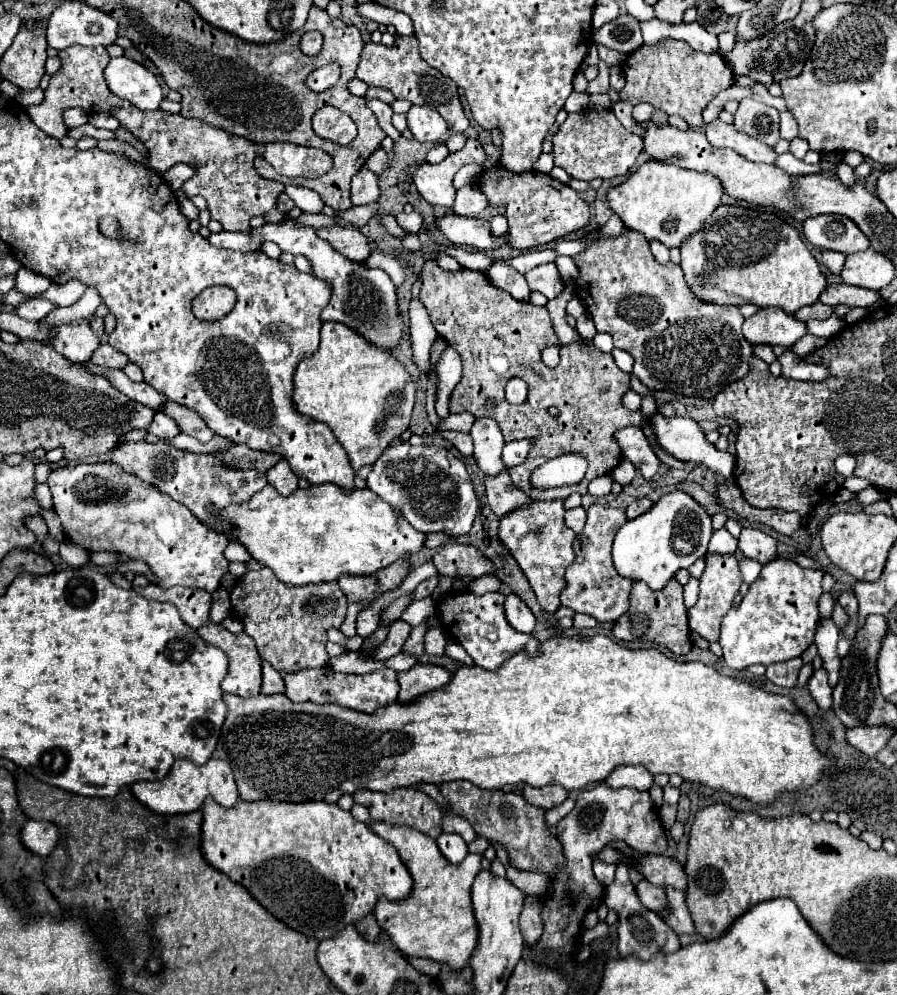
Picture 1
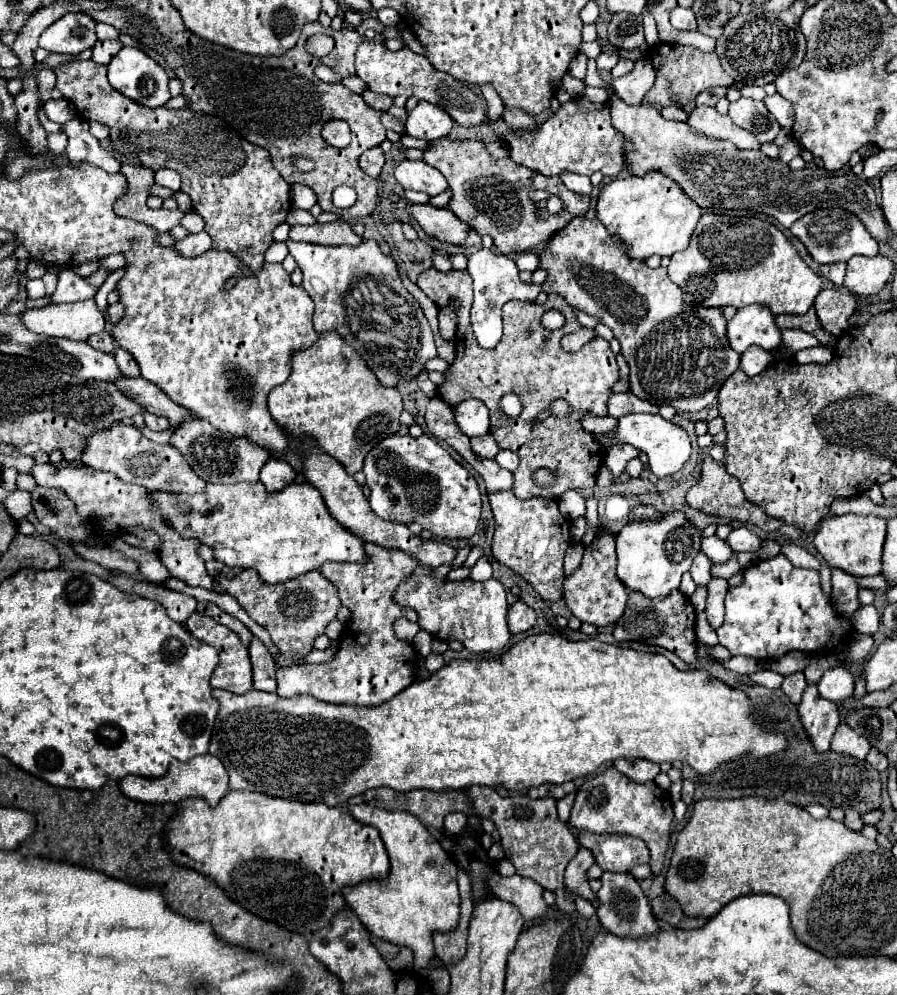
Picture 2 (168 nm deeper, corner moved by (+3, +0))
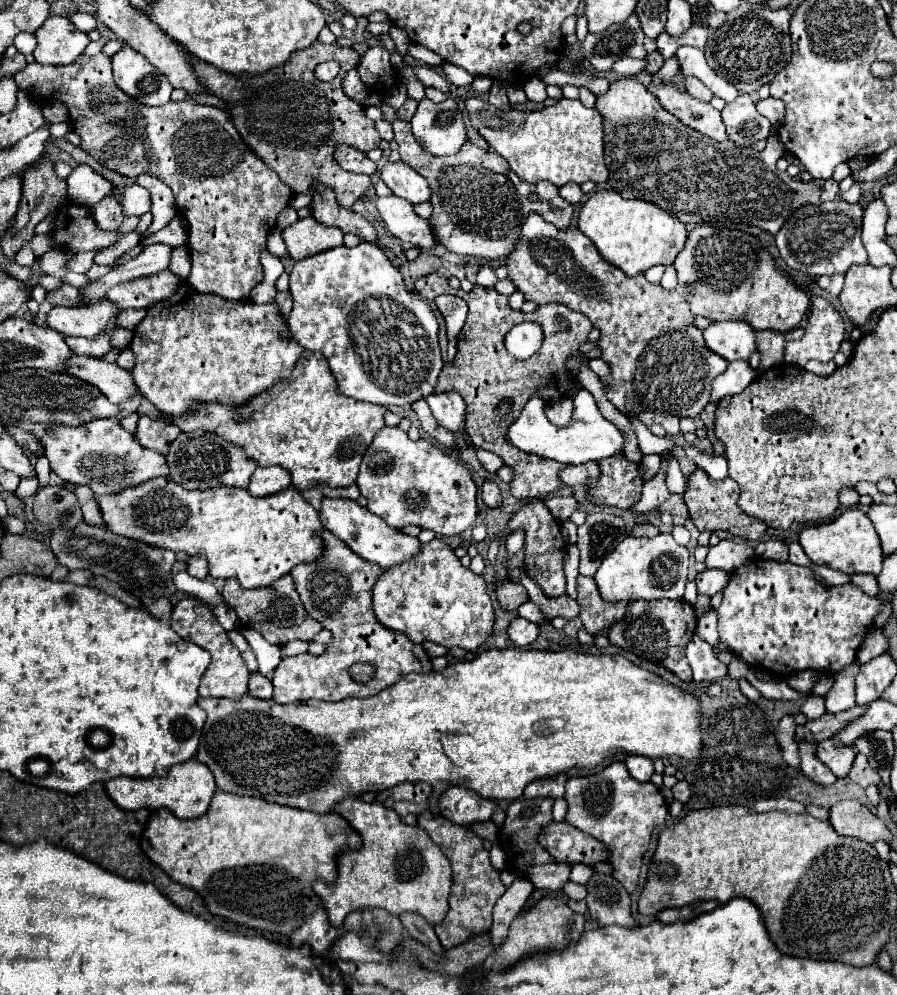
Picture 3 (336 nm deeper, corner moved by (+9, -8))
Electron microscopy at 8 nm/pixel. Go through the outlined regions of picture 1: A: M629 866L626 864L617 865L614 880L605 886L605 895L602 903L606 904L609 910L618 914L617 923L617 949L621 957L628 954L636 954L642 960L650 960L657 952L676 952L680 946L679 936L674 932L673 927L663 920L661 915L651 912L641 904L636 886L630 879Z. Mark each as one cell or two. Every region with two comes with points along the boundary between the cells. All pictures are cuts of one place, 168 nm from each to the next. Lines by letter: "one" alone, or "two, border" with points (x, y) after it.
A: one

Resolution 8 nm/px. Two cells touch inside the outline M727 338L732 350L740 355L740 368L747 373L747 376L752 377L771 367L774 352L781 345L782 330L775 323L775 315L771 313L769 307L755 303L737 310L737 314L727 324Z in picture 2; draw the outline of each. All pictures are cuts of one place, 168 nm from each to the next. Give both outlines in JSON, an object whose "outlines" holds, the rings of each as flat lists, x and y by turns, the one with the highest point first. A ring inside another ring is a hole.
{"outlines":[[[750,304,739,308,732,320,727,324,727,338,728,344,732,350,739,353,739,355,750,347,760,347,768,352,774,353,780,348,782,341,782,330,775,323,775,315,771,313,769,307,764,304]],[[750,347,740,354,739,366,747,373,747,376,757,376,763,370,771,367,774,362,774,353,760,347]]]}

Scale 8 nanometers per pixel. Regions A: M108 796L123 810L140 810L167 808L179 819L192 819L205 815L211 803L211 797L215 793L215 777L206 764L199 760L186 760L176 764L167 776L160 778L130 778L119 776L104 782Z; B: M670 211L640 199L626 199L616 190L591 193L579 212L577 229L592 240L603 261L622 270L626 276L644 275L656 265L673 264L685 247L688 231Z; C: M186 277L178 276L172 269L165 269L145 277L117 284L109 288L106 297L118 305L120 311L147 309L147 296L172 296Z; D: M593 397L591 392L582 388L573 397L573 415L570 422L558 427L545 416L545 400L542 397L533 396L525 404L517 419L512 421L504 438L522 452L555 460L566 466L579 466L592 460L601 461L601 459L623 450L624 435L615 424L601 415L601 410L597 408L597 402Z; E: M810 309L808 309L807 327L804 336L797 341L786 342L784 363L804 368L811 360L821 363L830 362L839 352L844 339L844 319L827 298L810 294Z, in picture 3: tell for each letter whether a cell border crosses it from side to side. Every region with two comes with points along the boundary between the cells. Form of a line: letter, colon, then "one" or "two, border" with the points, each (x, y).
A: one
B: one
C: one
D: one
E: one

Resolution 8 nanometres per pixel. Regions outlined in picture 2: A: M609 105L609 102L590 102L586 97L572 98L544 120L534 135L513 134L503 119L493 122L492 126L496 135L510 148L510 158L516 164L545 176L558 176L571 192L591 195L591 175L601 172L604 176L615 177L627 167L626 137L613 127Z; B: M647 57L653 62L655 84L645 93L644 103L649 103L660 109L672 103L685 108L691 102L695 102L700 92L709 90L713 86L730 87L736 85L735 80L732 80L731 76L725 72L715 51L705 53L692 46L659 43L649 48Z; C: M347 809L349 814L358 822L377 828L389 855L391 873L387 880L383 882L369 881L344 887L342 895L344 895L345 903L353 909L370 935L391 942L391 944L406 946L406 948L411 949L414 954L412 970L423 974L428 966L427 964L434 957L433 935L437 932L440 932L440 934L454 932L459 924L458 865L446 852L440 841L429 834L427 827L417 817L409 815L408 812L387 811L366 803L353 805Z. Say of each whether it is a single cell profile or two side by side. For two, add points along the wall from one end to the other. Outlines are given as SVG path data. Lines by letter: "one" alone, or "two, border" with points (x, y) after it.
A: two, border (557, 175), (561, 171), (568, 170), (589, 177)
B: one
C: one

